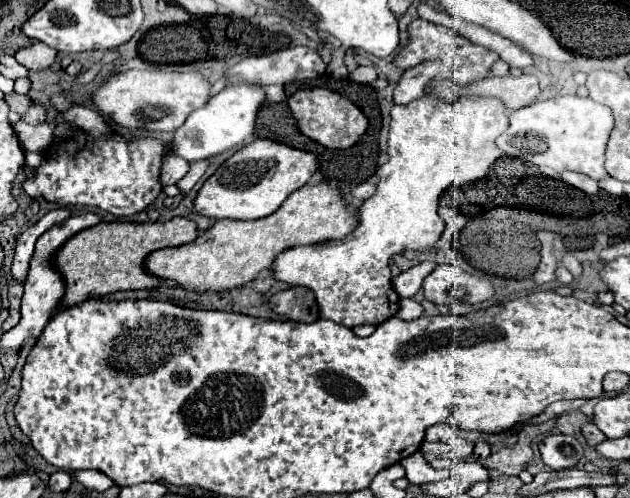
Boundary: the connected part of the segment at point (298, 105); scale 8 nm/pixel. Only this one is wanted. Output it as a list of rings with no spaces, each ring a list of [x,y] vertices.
[[[321,87],[319,89],[301,89],[289,97],[287,105],[291,109],[293,119],[297,121],[299,133],[303,133],[305,137],[309,137],[329,149],[353,147],[369,127],[369,119],[363,115],[363,111],[357,105],[353,105],[349,99],[337,95],[329,89],[321,89]]]

